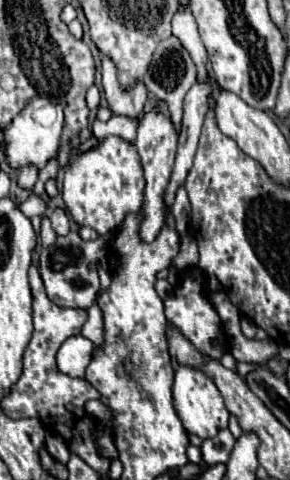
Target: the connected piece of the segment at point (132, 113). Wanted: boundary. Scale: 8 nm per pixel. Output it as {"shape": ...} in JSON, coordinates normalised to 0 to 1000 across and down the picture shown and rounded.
{"shape":[[[355,121],[355,192],[383,229],[383,242],[438,242],[459,250],[479,250],[507,213],[507,188],[500,175],[459,179],[459,188],[431,192],[417,188],[417,175],[403,171],[403,142],[376,121]]]}

